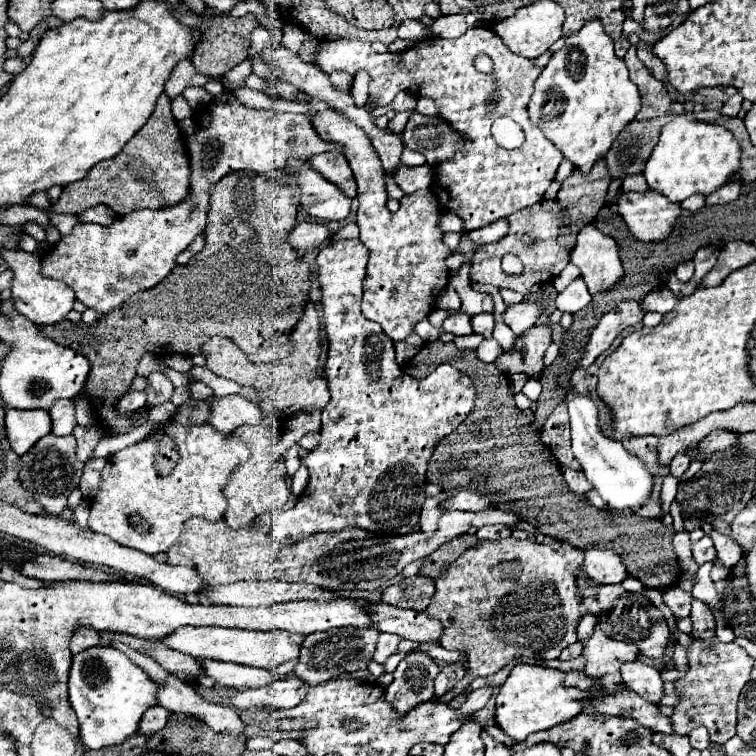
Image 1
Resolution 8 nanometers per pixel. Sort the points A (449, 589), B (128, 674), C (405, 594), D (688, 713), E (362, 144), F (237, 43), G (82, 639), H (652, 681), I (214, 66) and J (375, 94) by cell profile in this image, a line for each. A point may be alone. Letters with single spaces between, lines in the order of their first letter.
A
B
C
D
E
F I
G
H
J

